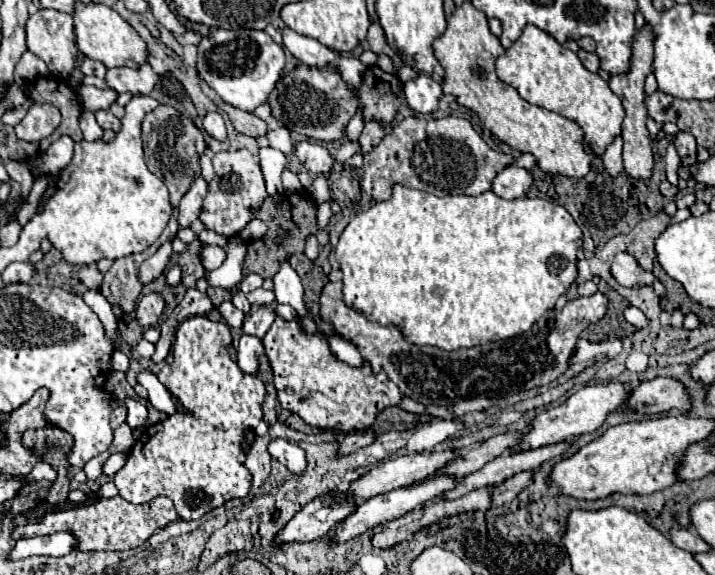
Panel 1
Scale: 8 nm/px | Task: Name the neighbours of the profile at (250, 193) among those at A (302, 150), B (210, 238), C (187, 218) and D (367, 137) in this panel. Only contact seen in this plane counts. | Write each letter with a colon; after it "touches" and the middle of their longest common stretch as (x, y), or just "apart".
A: apart
B: touches (214, 231)
C: touches (203, 200)
D: apart

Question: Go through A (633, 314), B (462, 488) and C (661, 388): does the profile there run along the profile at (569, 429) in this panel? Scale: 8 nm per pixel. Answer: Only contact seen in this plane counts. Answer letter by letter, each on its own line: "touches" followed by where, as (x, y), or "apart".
A: apart
B: touches (540, 447)
C: touches (625, 399)

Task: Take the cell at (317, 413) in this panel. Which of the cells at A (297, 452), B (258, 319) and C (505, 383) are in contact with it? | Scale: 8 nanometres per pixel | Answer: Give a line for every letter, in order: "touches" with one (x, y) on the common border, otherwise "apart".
A: apart
B: touches (269, 327)
C: touches (386, 375)

